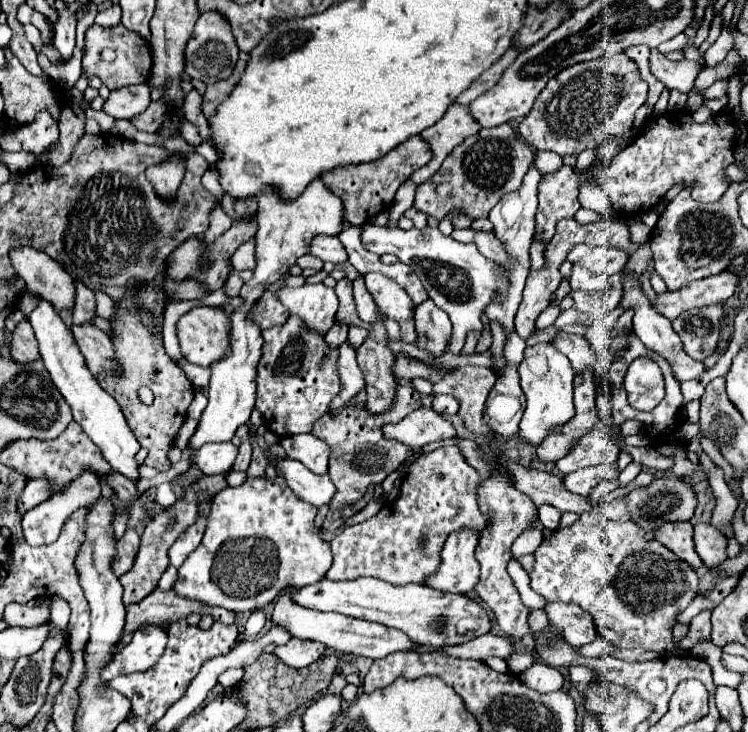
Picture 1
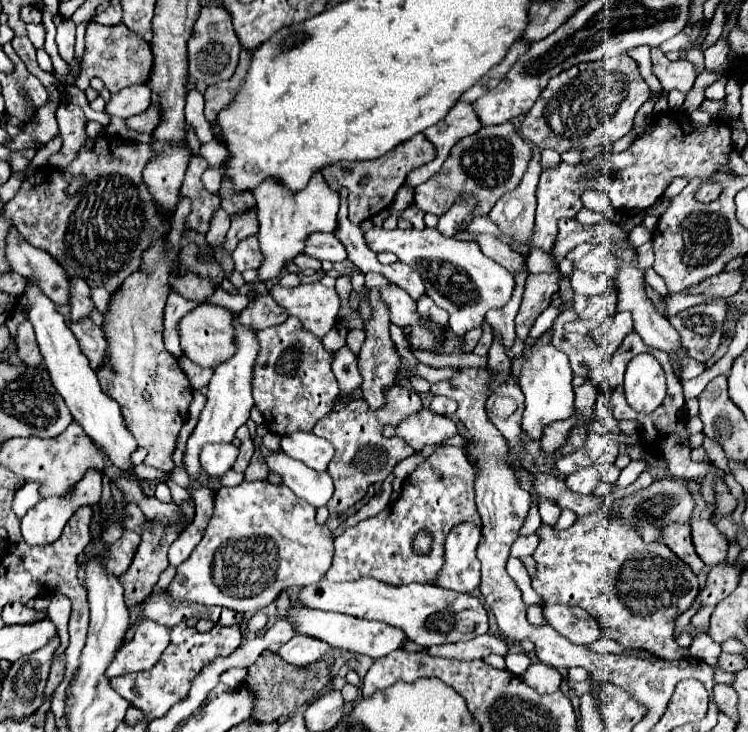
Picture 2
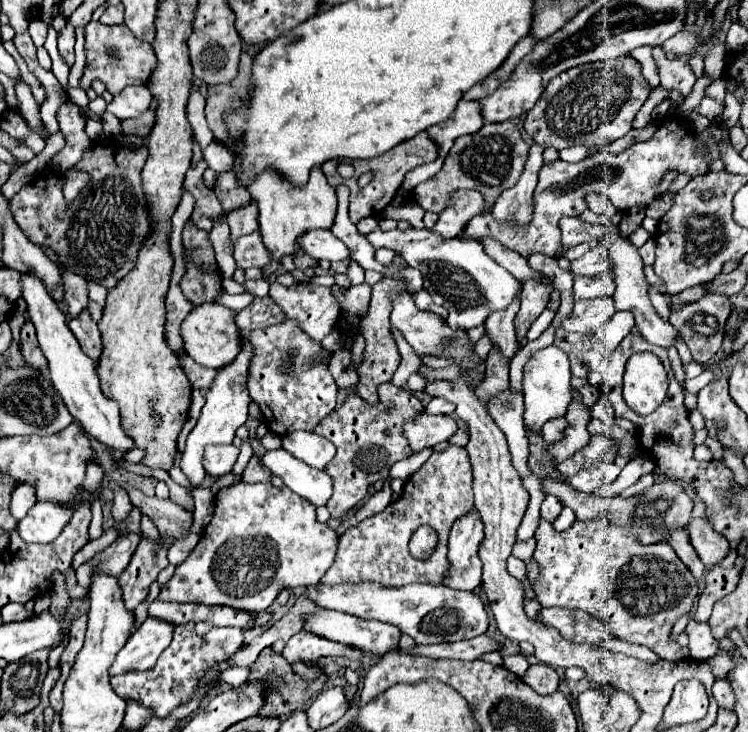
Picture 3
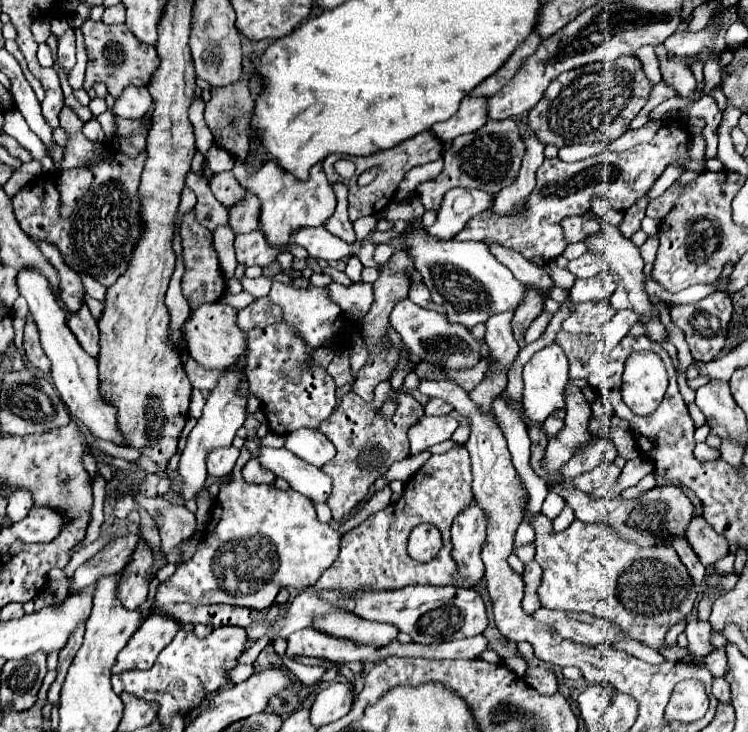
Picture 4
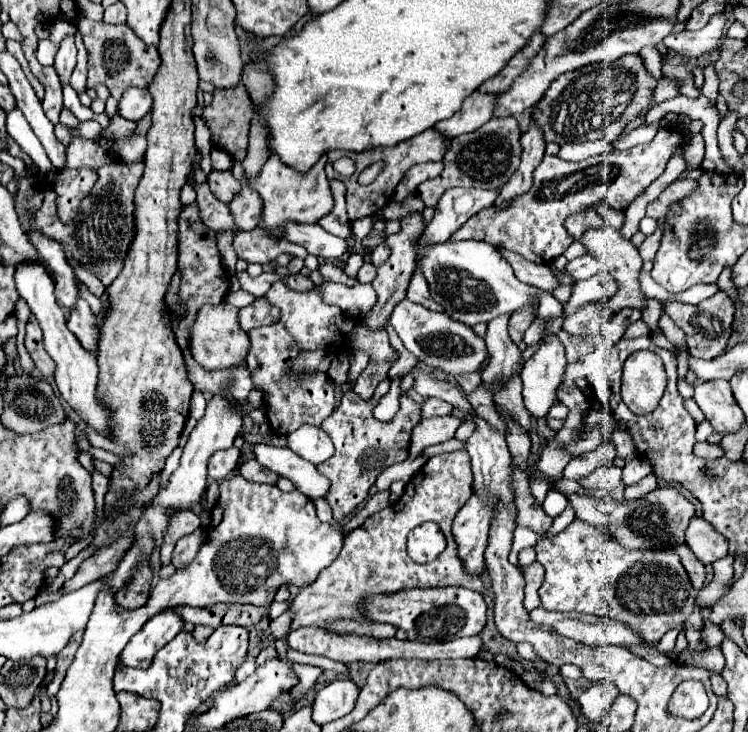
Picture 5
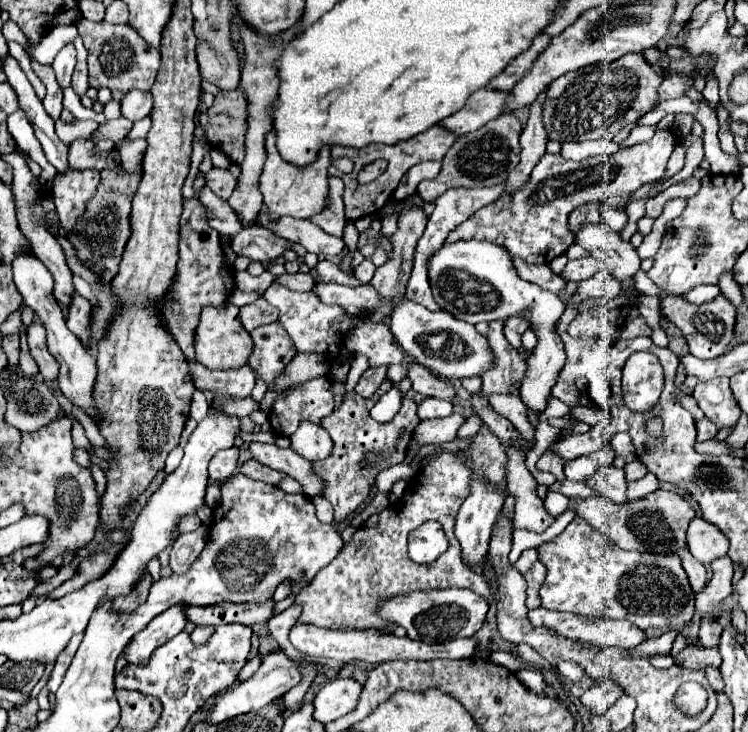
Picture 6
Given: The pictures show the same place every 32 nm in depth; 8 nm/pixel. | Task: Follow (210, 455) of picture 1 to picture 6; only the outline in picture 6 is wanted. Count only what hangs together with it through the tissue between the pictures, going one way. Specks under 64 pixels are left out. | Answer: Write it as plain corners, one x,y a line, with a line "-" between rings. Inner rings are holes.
236,446
216,452
216,456
212,456
210,468
208,468
210,478
214,482
224,482
230,476
234,476
238,470
238,456
240,456
240,450

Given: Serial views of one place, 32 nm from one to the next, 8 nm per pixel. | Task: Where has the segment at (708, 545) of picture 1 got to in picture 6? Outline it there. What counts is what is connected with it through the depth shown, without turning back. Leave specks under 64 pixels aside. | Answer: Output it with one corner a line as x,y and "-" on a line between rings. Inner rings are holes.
704,518
692,520
686,532
686,544
692,556
702,564
712,564
716,558
722,558
728,552
728,538

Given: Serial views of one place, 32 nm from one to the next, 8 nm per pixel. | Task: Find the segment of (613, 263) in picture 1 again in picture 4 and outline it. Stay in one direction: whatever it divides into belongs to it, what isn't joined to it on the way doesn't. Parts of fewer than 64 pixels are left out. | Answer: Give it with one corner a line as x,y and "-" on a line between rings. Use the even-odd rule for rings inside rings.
586,252
584,256
572,260
568,264
568,270
576,276
576,278
590,278
596,276
600,272
604,272
604,260
600,260
600,256
596,256
596,252

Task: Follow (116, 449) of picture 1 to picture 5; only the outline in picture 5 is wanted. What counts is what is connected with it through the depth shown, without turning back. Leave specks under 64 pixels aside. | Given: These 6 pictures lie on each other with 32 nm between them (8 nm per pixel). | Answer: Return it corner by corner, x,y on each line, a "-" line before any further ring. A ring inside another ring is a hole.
24,262
16,266
16,286
20,296
28,302
32,314
36,316
40,328
42,328
42,342
48,356
54,360
54,382
62,394
62,398
70,404
70,408
86,422
90,428
94,428
100,436
112,438
112,424
110,424
110,408
102,406
96,398
96,384
98,384
98,364
96,356
88,354
82,344
76,340
76,336
66,326
66,314
58,306
54,298
54,282
48,276
48,272
40,264

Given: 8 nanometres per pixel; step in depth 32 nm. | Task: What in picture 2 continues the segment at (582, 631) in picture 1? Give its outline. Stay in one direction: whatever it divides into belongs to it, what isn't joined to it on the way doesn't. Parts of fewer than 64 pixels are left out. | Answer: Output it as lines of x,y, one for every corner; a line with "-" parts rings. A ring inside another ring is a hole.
566,604
544,606
544,616
546,622
572,644
592,644
604,636
600,624
582,608
572,608

